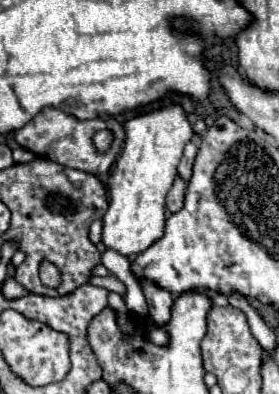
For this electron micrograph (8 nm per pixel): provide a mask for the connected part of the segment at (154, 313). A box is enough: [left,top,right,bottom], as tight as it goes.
[139,277,173,325]

